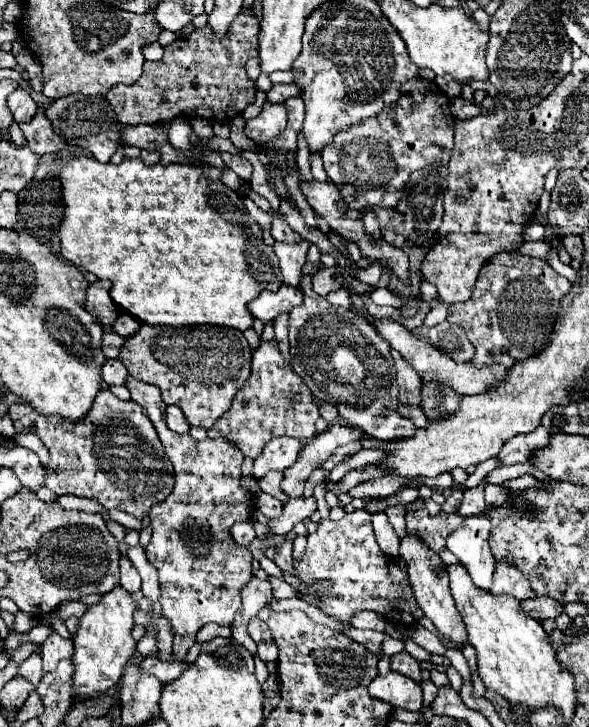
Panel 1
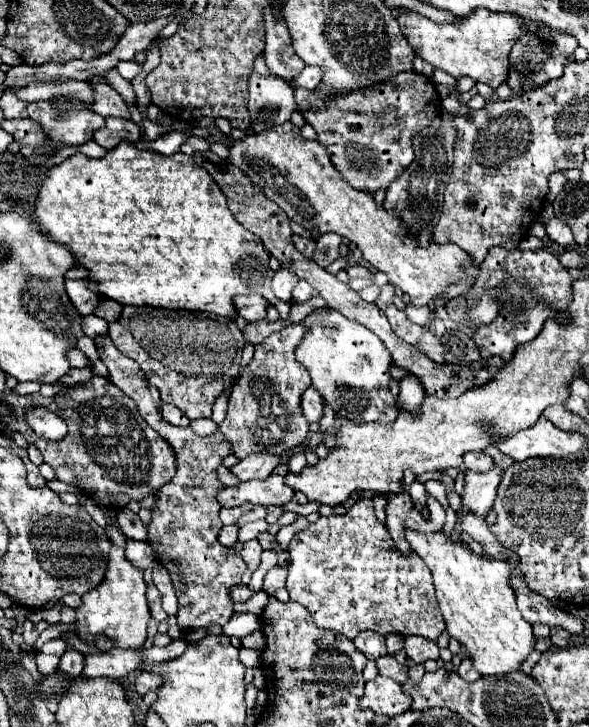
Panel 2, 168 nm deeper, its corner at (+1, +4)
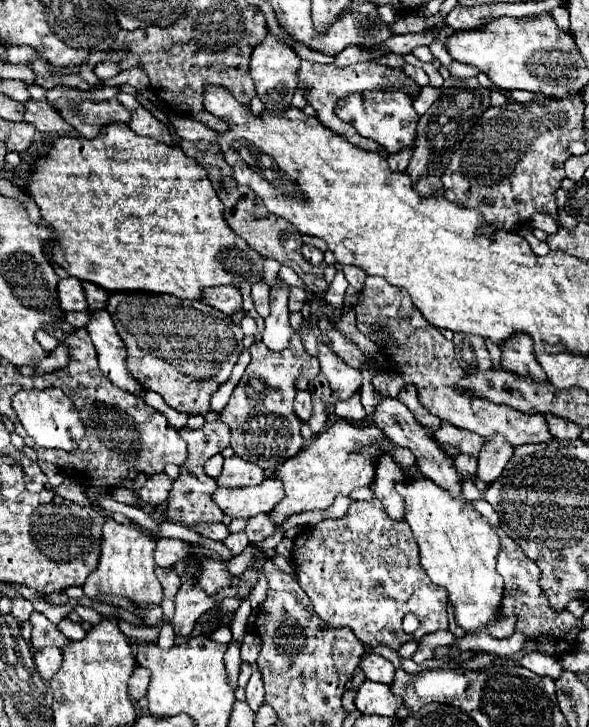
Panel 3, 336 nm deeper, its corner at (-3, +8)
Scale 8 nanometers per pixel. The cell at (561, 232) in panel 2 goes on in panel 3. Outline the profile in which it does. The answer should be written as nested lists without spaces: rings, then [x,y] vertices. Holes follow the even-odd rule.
[[[543,213],[531,215],[529,225],[531,225],[533,229],[541,229],[541,231],[545,231],[545,233],[557,233],[557,223],[555,223],[555,219],[549,217],[549,215],[543,215]]]

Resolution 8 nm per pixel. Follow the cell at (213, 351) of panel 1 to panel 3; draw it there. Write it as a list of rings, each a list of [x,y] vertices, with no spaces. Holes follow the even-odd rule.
[[[121,291],[109,293],[107,311],[115,323],[119,337],[127,347],[127,371],[149,391],[159,393],[165,403],[183,413],[205,415],[211,395],[229,379],[239,355],[243,353],[243,331],[231,317],[205,307],[201,301],[181,301],[169,295]]]

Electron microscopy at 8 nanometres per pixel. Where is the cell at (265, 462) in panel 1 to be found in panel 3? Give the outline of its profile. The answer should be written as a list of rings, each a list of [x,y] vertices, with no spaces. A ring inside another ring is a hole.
[[[229,457],[223,463],[221,475],[215,479],[219,487],[249,487],[249,485],[259,485],[265,479],[265,471],[249,461],[243,461],[239,457]]]

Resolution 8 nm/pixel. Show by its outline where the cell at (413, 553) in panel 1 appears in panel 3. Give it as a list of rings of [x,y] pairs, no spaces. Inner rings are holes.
[[[379,455],[379,467],[375,469],[371,491],[393,519],[403,519],[403,497],[395,491],[395,481],[403,479],[403,469],[391,459],[391,455]]]

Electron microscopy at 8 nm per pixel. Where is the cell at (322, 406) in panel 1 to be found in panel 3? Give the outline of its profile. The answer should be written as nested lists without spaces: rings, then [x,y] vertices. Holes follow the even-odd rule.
[[[299,391],[299,393],[295,395],[295,403],[293,403],[295,415],[299,415],[301,421],[307,421],[307,419],[311,417],[311,409],[313,409],[311,393],[309,393],[309,391]]]

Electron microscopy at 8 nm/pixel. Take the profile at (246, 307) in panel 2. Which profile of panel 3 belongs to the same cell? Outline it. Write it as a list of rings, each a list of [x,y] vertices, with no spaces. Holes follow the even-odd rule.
[[[225,285],[225,287],[207,287],[207,291],[203,291],[203,303],[207,303],[213,309],[223,311],[225,315],[231,315],[235,311],[239,311],[243,307],[241,301],[241,291],[237,287]]]

